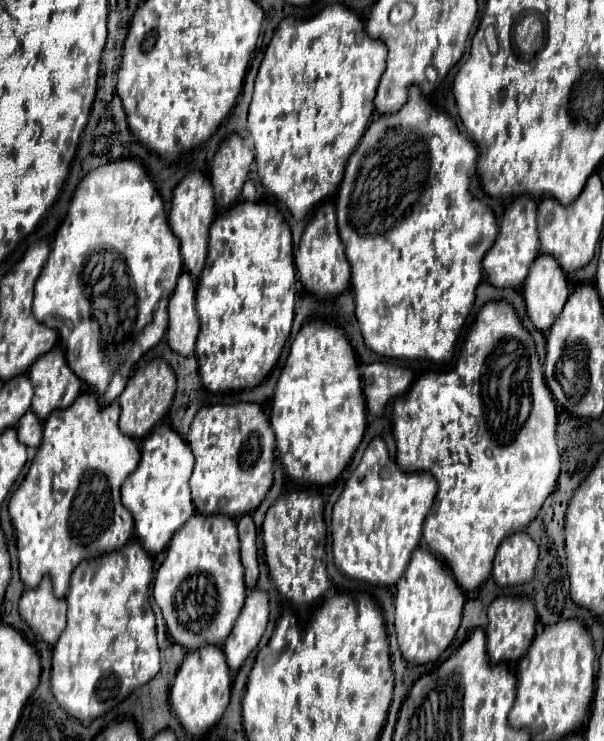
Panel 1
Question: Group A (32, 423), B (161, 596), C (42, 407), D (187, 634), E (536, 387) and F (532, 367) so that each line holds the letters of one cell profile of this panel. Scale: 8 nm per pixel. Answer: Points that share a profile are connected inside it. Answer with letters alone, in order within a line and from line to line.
A
B D
C
E F

